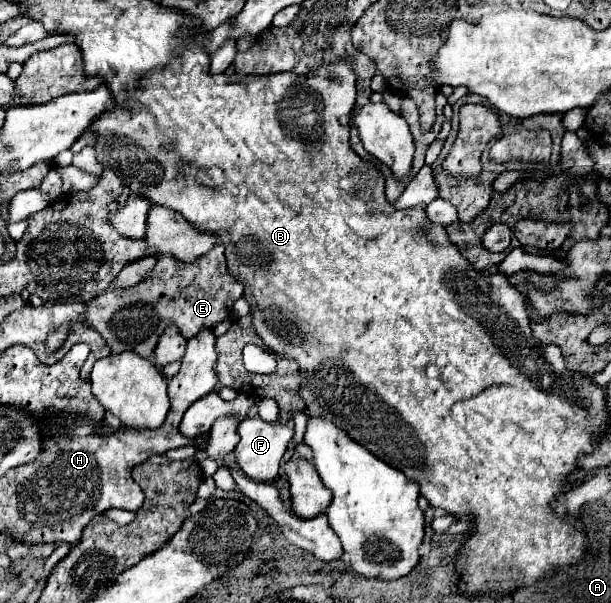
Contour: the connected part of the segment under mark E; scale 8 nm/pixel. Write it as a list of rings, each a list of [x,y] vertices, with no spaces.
[[[218,243],[210,253],[198,257],[192,263],[184,263],[174,259],[172,255],[158,255],[158,269],[154,269],[154,277],[148,277],[140,285],[134,285],[130,289],[108,289],[108,293],[98,295],[88,305],[84,321],[96,329],[106,343],[112,347],[112,353],[122,351],[134,351],[142,357],[150,357],[156,349],[156,343],[160,335],[164,333],[166,325],[176,325],[186,339],[196,337],[202,329],[214,329],[220,321],[224,321],[232,313],[232,303],[242,297],[244,287],[228,273],[226,269],[226,257],[224,257],[224,245]]]

